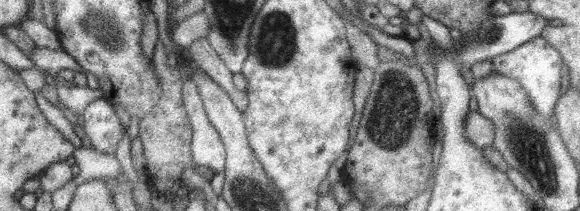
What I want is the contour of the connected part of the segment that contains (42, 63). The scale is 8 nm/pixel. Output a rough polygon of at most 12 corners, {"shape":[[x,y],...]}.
{"shape":[[37,47],[29,60],[41,71],[56,76],[61,69],[79,71],[87,86],[100,82],[67,52]]}

